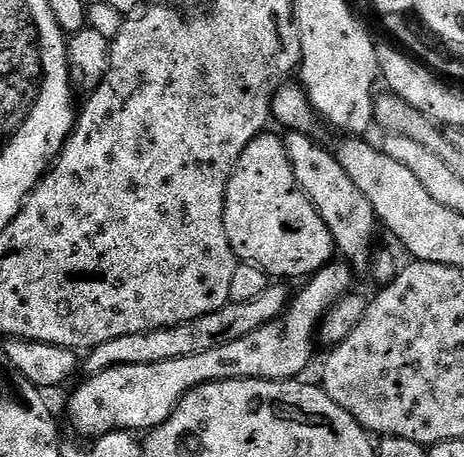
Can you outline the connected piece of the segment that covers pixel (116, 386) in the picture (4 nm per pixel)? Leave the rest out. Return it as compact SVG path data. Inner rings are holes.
M334 259L325 265L319 273L313 274L305 282L306 285L298 294L289 298L286 310L281 317L268 322L264 327L252 331L252 335L244 335L244 339L236 339L232 343L224 343L220 347L212 347L212 351L203 351L200 355L188 355L188 359L164 359L164 363L136 363L135 365L117 365L108 371L87 376L86 382L70 397L70 421L90 439L97 439L106 433L115 431L149 431L164 424L172 415L172 411L184 399L188 391L213 381L239 381L245 377L261 381L289 381L303 376L302 372L310 365L314 357L314 345L319 336L319 325L322 318L343 296L351 292L355 274L345 260Z

